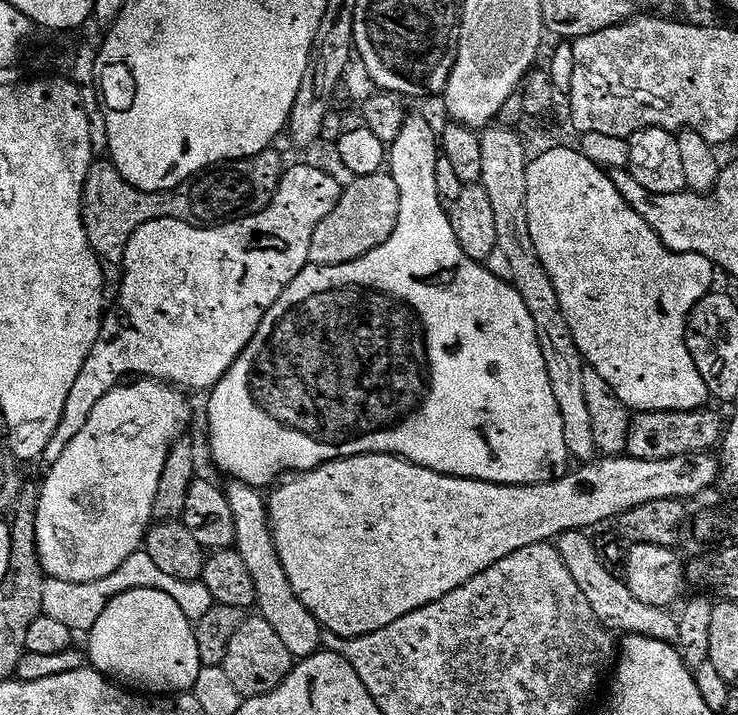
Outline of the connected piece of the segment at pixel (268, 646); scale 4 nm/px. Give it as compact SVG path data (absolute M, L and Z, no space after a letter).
M252 615L242 622L242 626L238 626L238 634L230 638L230 646L226 646L226 658L222 665L226 670L226 678L230 678L234 690L238 690L242 698L270 694L290 675L294 667L294 658L290 650L286 650L282 638L278 638L274 626L270 626L270 622L266 622L263 616Z

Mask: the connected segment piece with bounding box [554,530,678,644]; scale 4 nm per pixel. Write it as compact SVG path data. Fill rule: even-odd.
M587 531L564 532L557 536L554 546L566 562L566 570L570 570L574 582L586 594L586 602L590 602L590 610L594 610L594 618L609 633L642 635L646 638L660 639L664 643L672 644L678 638L677 617L671 616L668 608L658 606L646 606L646 602L638 602L634 594L630 594L627 583L621 577L610 574L606 566L598 558L596 553L596 541Z

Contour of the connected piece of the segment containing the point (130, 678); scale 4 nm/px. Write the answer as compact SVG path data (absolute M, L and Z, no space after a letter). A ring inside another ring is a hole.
M139 588L118 594L102 610L102 618L94 622L92 631L87 633L88 648L86 660L91 667L108 677L109 680L140 694L188 694L195 689L202 667L198 654L196 629L193 621L186 618L182 606L162 590Z

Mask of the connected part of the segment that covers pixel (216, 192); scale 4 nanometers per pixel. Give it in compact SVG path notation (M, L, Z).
M275 147L268 148L241 160L225 160L215 165L214 170L197 174L170 192L147 192L138 190L122 178L111 159L97 159L90 166L84 183L82 218L86 226L86 238L97 256L105 265L123 265L126 246L130 238L146 222L155 220L186 220L197 226L219 226L243 216L258 214L274 198L286 171L286 163L276 153Z

